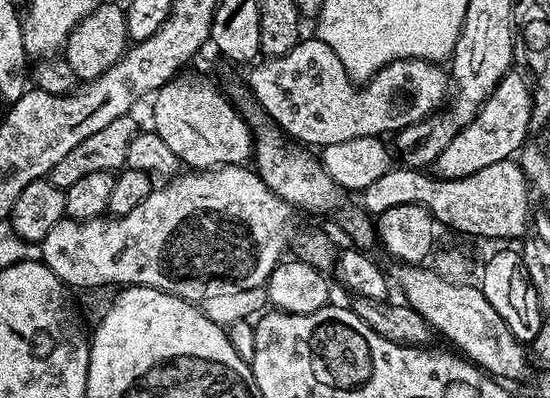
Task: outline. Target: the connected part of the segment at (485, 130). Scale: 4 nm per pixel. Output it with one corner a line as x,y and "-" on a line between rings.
510,72
500,81
471,124
442,148
434,163
435,177
461,178
482,172
482,168
490,168
490,164
498,164
498,160
512,158
529,141
528,130
533,129
532,87
523,73
516,73

